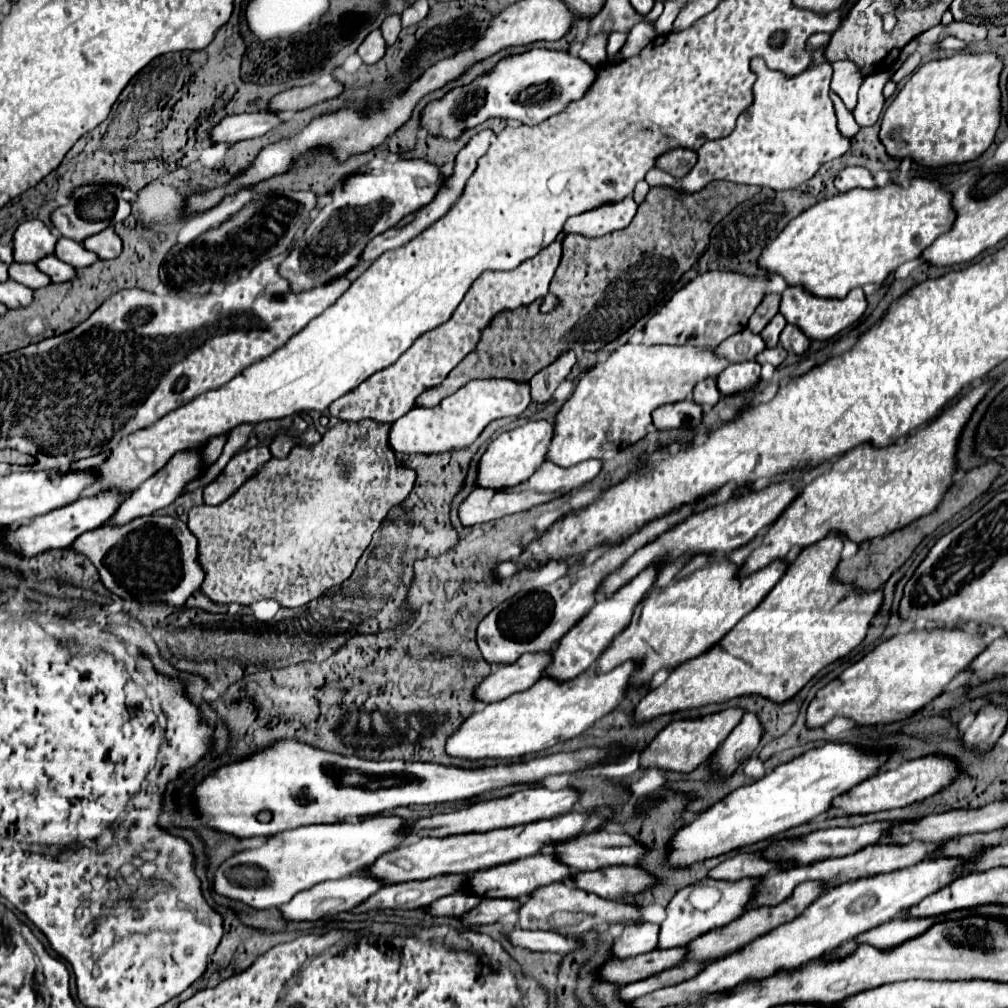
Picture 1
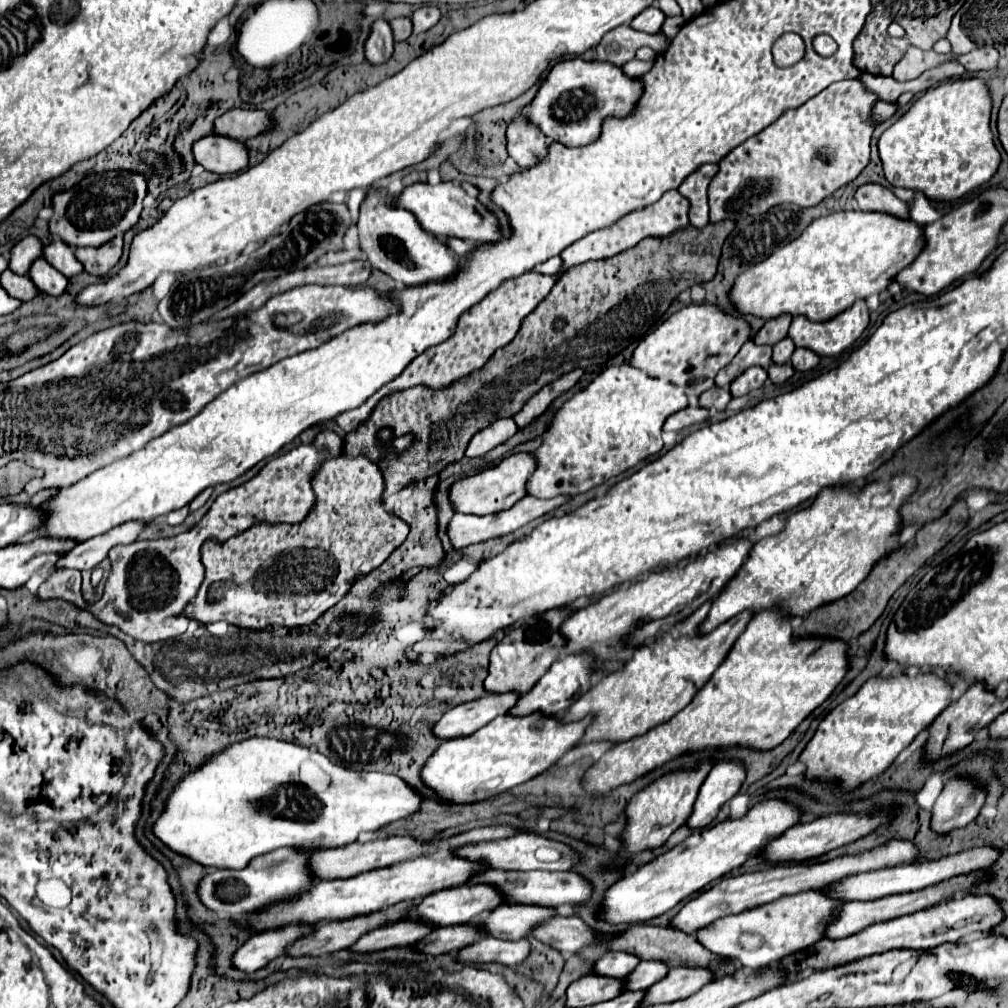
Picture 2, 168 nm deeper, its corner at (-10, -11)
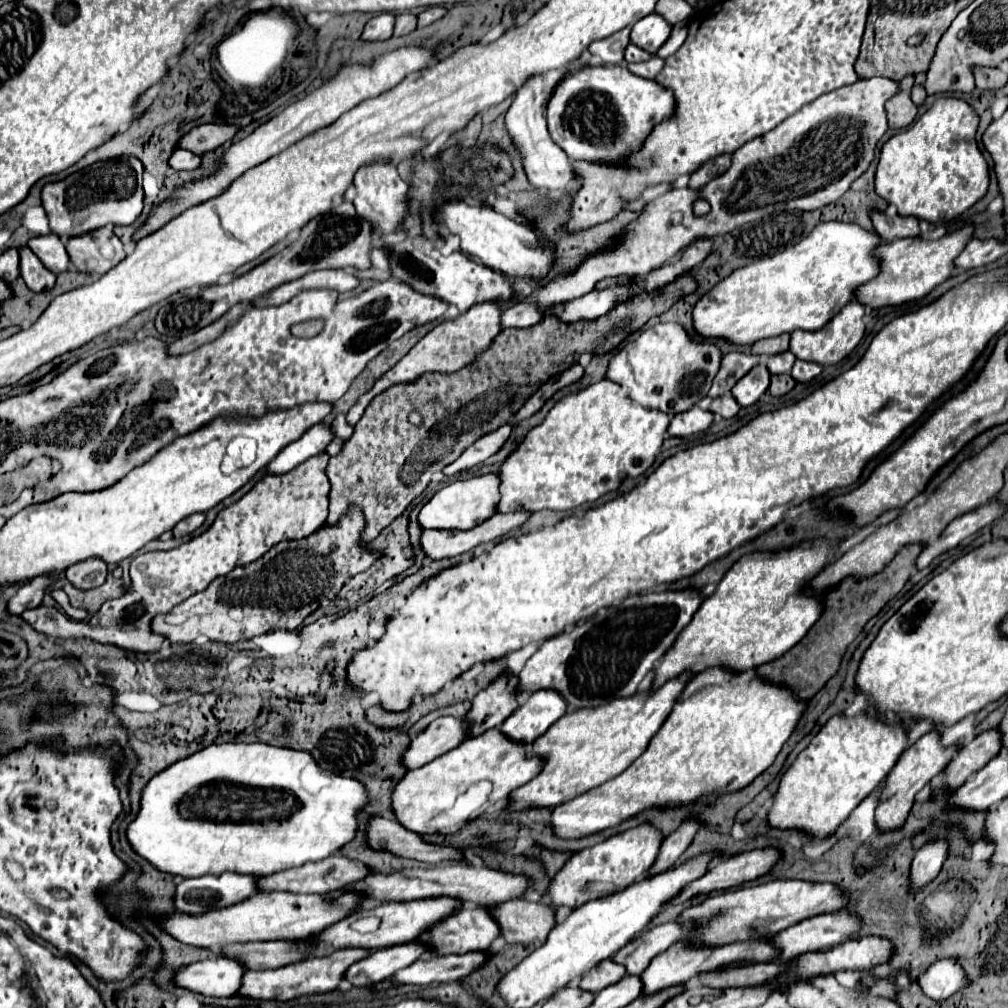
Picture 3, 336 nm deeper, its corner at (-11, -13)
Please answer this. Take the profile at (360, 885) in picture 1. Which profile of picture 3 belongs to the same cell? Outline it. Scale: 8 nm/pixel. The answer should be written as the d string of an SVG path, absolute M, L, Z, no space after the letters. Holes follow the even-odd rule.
M216 957L180 967L176 973L176 985L202 995L228 997L238 993L244 973L246 967L238 959Z

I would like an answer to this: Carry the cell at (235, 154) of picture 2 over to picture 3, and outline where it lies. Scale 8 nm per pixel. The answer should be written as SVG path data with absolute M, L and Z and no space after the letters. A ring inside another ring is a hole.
M176 149L170 157L170 167L176 171L180 171L180 169L192 171L192 169L198 169L200 163L202 163L202 157L198 157L196 153L192 153L188 149Z

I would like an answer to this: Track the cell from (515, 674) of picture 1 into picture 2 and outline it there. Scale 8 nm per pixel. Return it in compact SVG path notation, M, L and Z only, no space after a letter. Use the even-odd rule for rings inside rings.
M489 693L483 699L461 703L443 713L443 717L433 725L433 735L443 741L467 737L481 729L483 725L487 725L489 721L493 721L495 717L505 715L517 703L517 699L519 699L517 693L505 695Z

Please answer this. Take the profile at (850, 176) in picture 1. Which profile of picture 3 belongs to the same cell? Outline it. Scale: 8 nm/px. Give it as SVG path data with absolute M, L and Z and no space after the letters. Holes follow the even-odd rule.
M872 211L870 219L872 219L872 225L874 225L876 233L880 233L880 237L884 241L888 241L888 243L904 239L904 237L918 237L920 235L916 217L900 217L900 215L896 215L894 219L890 219L882 211Z

